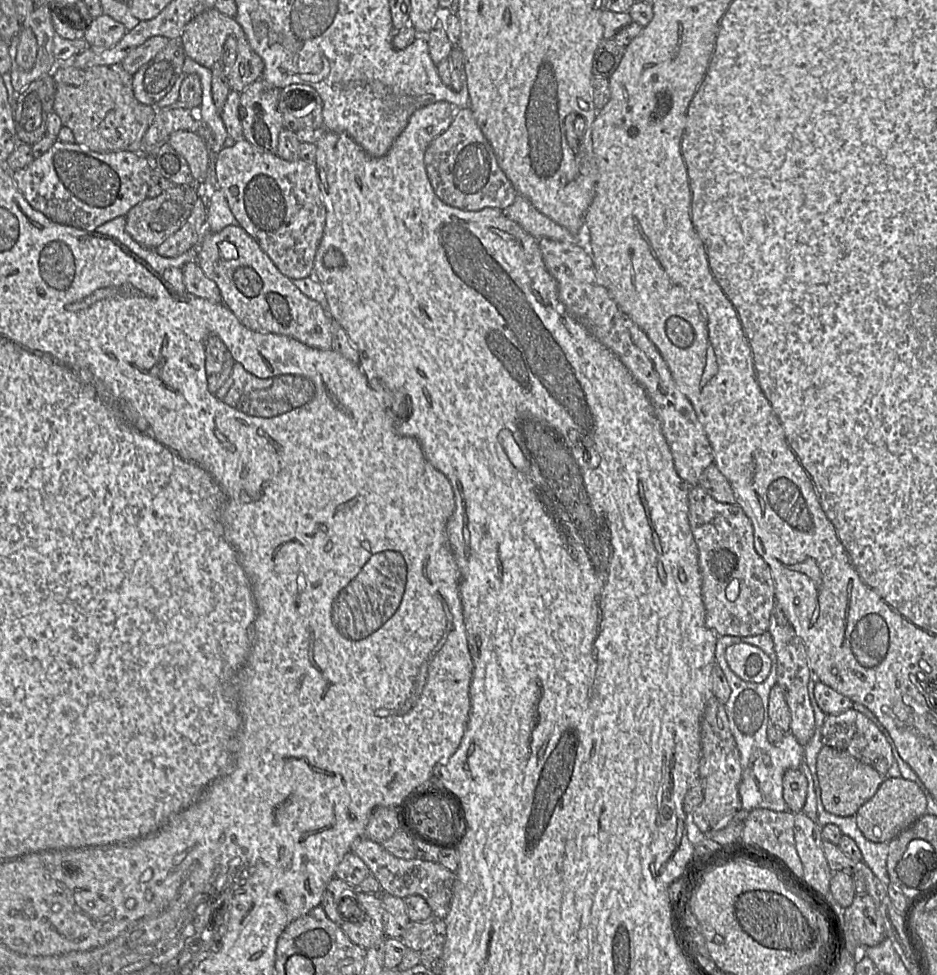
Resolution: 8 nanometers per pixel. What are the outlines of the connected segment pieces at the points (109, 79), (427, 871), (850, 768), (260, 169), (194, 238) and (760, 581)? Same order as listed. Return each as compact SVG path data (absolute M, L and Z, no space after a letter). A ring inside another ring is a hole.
M113 64L109 66L92 66L87 68L77 68L71 65L57 65L51 73L55 82L55 96L52 112L55 113L63 127L69 128L74 136L74 143L85 146L89 150L97 153L112 153L119 151L138 152L140 150L141 140L154 119L156 108L140 103L134 96L132 87L132 75L127 73L121 64Z
M364 835L357 838L350 851L357 855L369 868L370 873L378 880L381 892L404 898L409 895L418 895L424 898L432 910L432 917L442 920L449 911L452 896L454 873L438 862L425 860L397 858L383 846L370 840Z
M823 746L817 756L816 772L820 787L820 800L825 811L840 817L855 816L859 808L874 796L887 778L848 753L828 746Z
M246 140L223 147L215 162L216 189L225 195L237 225L246 231L290 280L312 277L326 210L315 163L287 161Z
M202 193L193 205L184 225L154 251L161 257L173 258L200 244L206 234L206 196Z
M700 486L690 488L688 521L697 547L706 627L717 636L747 637L767 631L775 607L771 571L754 548L751 521L737 505L715 501Z

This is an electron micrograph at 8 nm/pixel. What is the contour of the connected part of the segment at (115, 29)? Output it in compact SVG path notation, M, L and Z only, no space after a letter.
M102 14L90 22L83 39L89 48L108 49L116 45L126 31L123 24L115 21L108 15Z

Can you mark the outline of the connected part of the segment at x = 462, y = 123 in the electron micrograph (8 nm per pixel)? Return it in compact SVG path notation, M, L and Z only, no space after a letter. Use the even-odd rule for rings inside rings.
M470 108L455 111L449 128L436 137L427 147L424 164L429 181L439 199L460 210L480 211L484 208L496 208L503 211L514 203L518 195L499 167L493 149L484 137Z

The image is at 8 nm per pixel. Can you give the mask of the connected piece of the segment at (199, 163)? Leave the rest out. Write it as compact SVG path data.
M178 130L166 142L185 158L195 181L204 184L209 167L208 148L204 140L196 133Z

